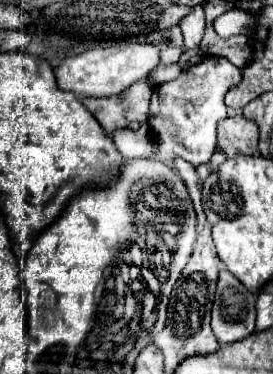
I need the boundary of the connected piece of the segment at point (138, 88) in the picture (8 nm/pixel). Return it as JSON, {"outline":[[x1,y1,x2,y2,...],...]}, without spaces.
{"outline":[[147,80,135,82,127,90,109,98,83,98,83,106,97,118,101,128,111,134,117,128,127,128,129,122,147,122,153,86]]}

